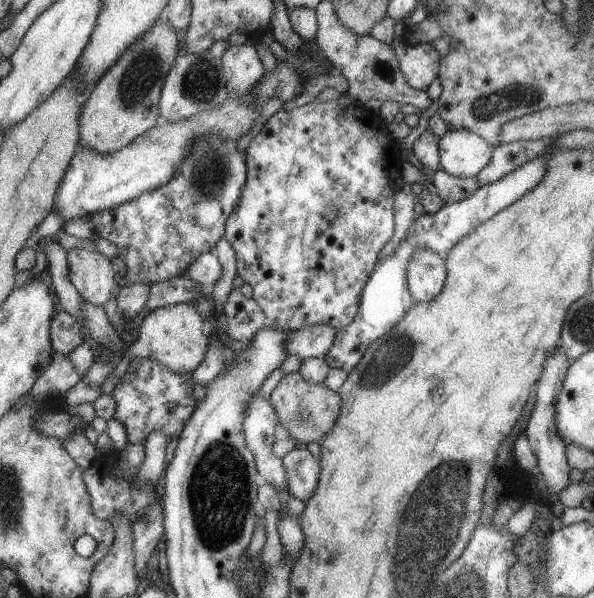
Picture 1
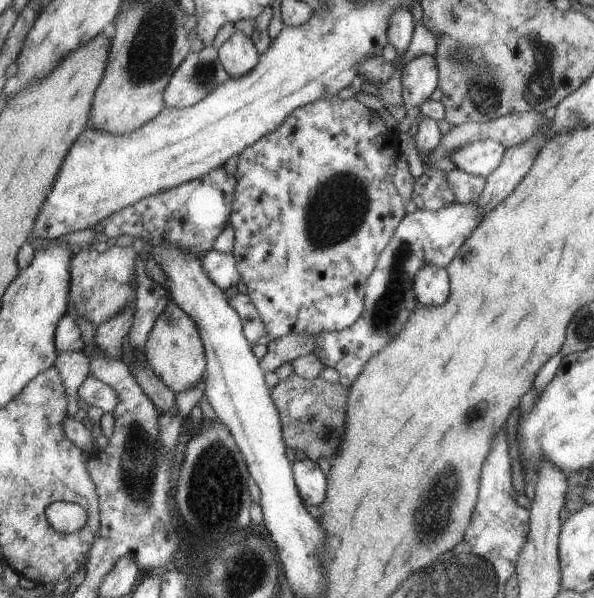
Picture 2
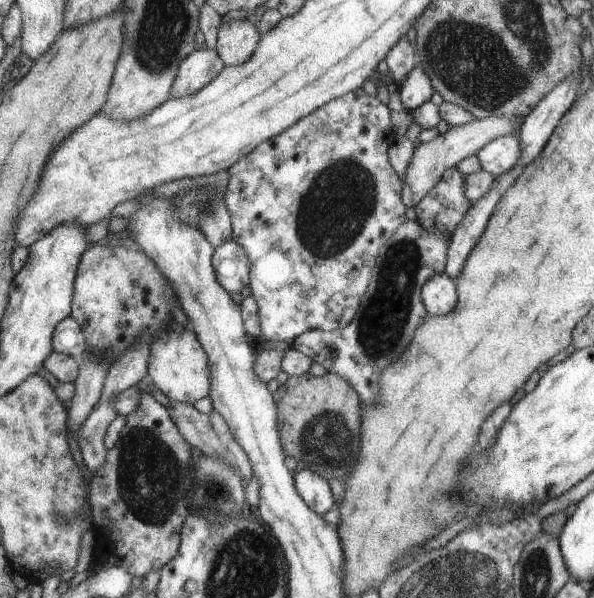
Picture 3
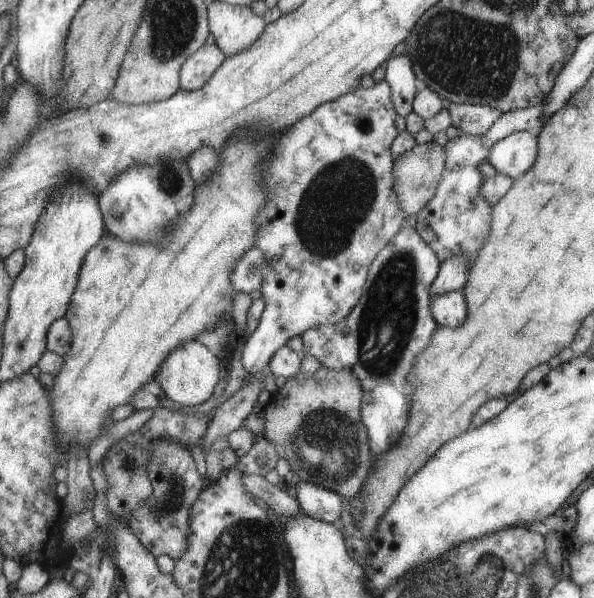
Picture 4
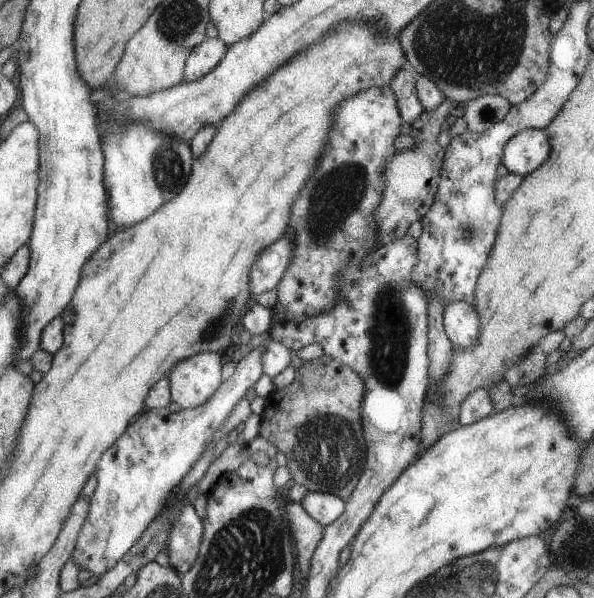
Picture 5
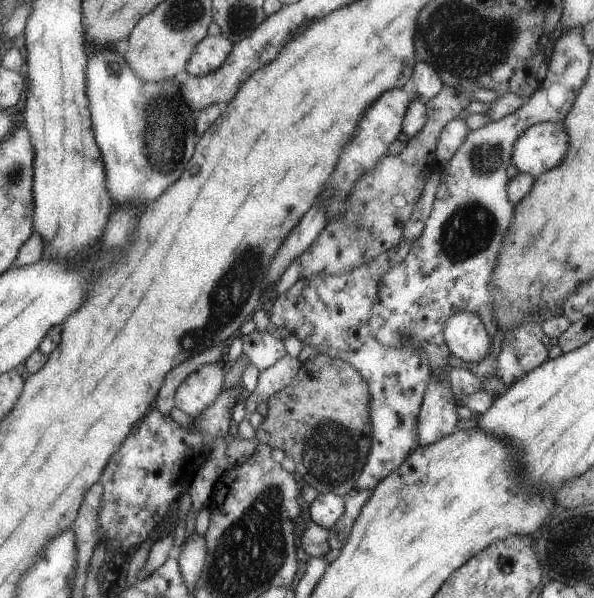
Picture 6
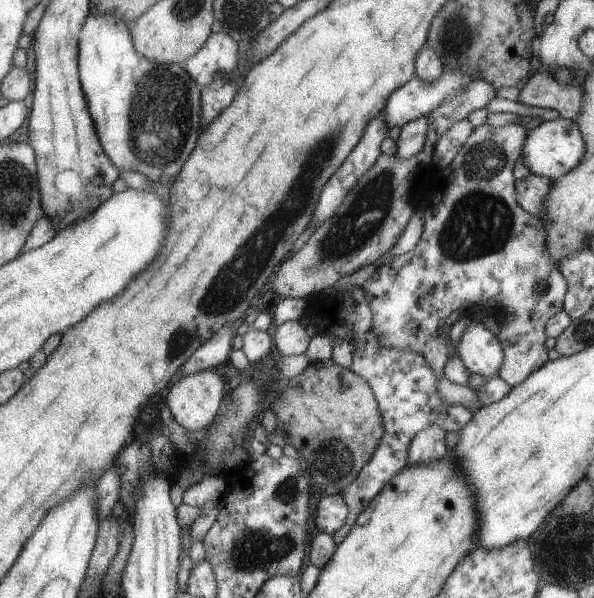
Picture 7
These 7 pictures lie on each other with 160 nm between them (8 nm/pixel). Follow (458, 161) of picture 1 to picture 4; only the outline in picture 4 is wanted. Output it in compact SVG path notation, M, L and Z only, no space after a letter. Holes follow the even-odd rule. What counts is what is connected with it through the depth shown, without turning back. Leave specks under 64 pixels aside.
M515 131L493 145L488 162L497 172L519 178L536 163L538 142L538 135L533 132Z

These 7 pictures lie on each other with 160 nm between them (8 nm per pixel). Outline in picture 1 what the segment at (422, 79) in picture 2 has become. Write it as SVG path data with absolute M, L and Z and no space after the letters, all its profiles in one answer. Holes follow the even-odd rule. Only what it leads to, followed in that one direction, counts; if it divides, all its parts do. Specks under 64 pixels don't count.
M398 39L394 41L393 48L409 84L417 90L427 91L440 76L440 52L431 45L431 42L424 41L412 45Z

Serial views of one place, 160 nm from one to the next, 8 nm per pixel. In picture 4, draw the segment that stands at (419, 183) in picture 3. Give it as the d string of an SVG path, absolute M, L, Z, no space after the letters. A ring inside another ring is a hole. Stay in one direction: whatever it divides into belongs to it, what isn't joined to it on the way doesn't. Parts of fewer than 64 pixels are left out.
M430 141L429 143L416 144L413 150L396 160L394 176L396 177L397 194L400 196L400 203L405 209L406 215L419 213L437 194L438 186L444 179L444 172L447 166L448 152L445 146Z

